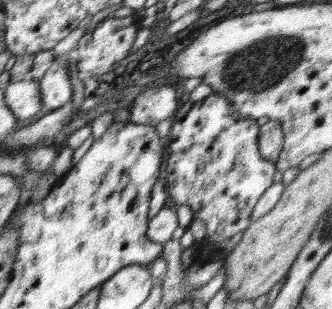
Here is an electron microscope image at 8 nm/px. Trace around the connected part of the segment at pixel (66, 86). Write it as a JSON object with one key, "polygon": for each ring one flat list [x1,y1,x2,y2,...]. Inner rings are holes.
{"polygon":[[70,55,56,57,43,76,37,79,41,91,42,113,58,109,67,101,72,101,72,84,67,72,69,57]]}

